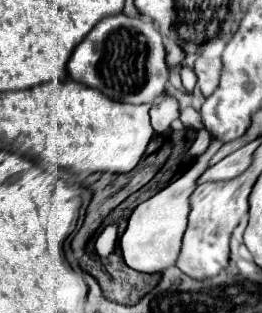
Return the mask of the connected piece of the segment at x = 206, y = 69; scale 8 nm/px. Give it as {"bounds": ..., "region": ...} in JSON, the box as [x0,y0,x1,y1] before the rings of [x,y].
{"bounds":[195,57,221,97],"region":[[[199,57],[195,61],[195,73],[197,73],[197,83],[203,91],[205,97],[209,97],[215,87],[219,85],[219,73],[221,73],[221,59],[207,59],[207,57]]]}

